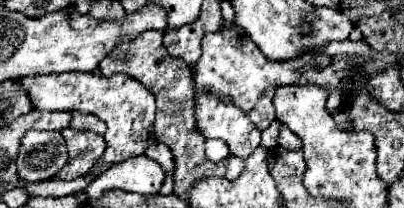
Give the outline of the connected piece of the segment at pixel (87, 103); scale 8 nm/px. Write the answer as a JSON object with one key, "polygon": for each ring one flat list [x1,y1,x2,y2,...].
{"polygon":[[79,72,43,74,35,78,23,78,19,80,19,86,27,90,35,110,89,112,89,114,99,116,107,124,107,132,105,132,107,150,101,156,101,160,95,162,95,166,91,168,93,174,105,172,115,162,123,162,127,158,145,154,145,150,155,142,155,136,153,136,155,98,145,86,141,86,141,82,137,82,131,76,113,74,105,78,97,74,79,74]]}

